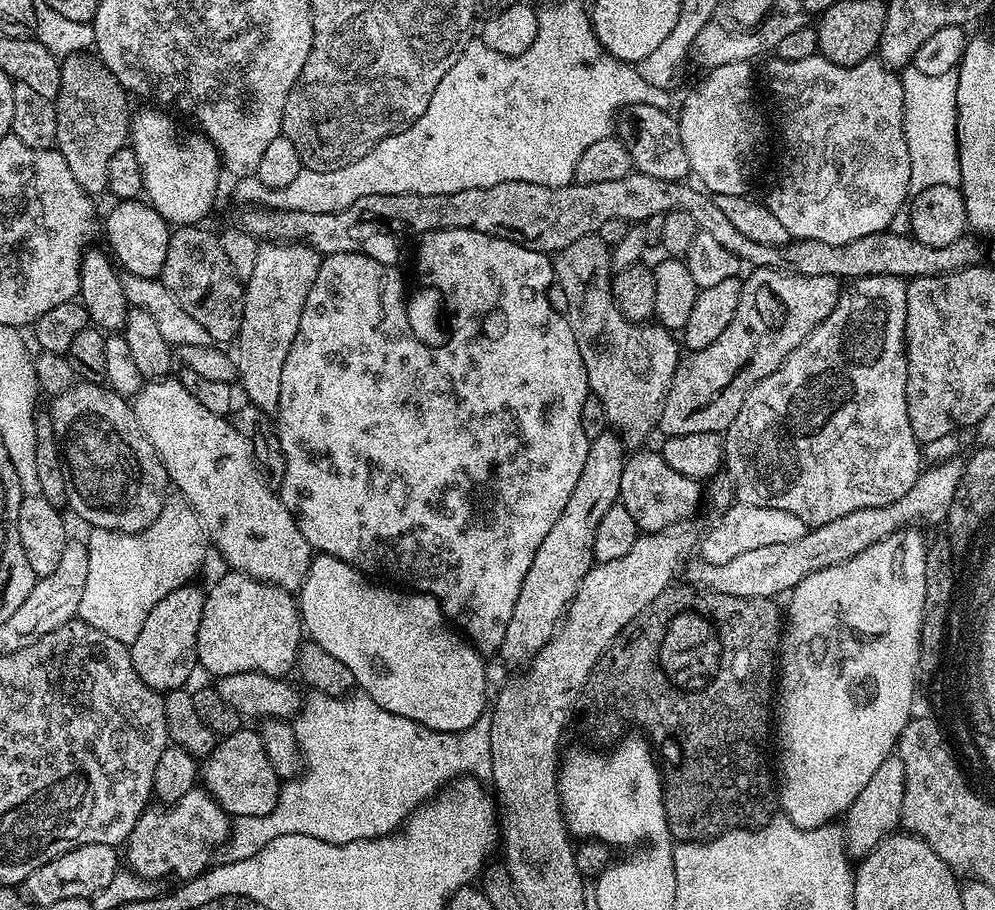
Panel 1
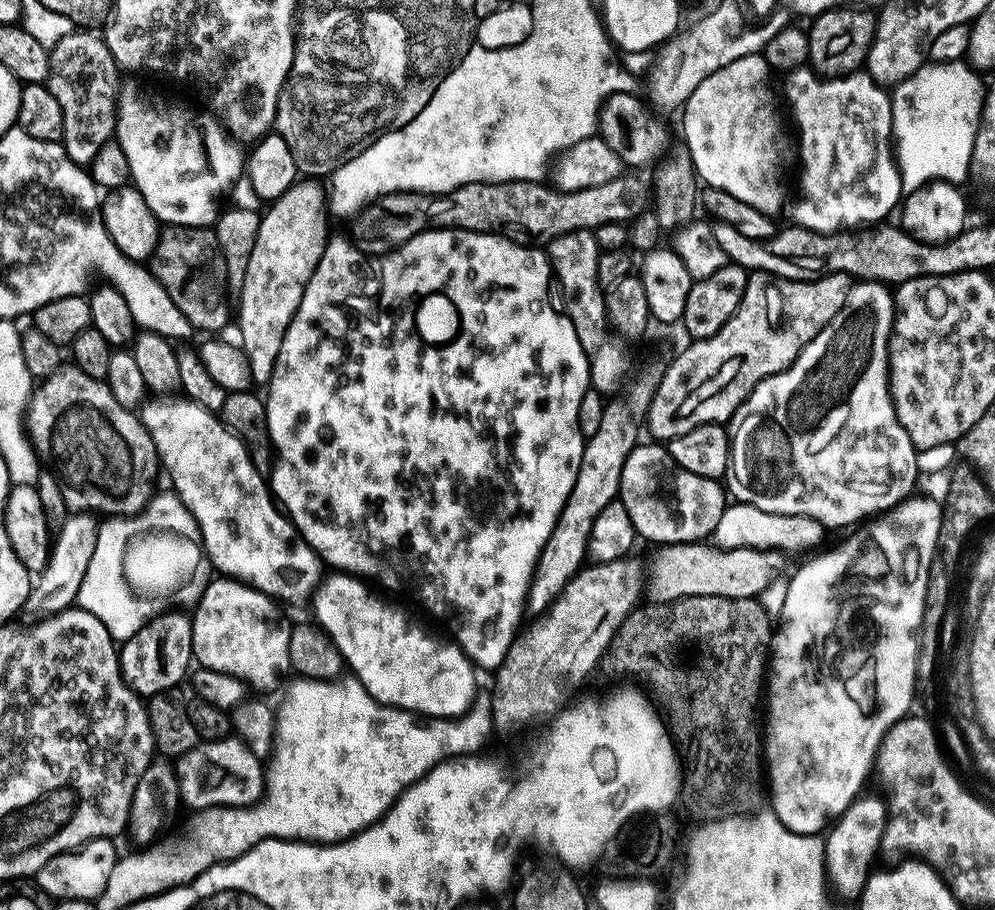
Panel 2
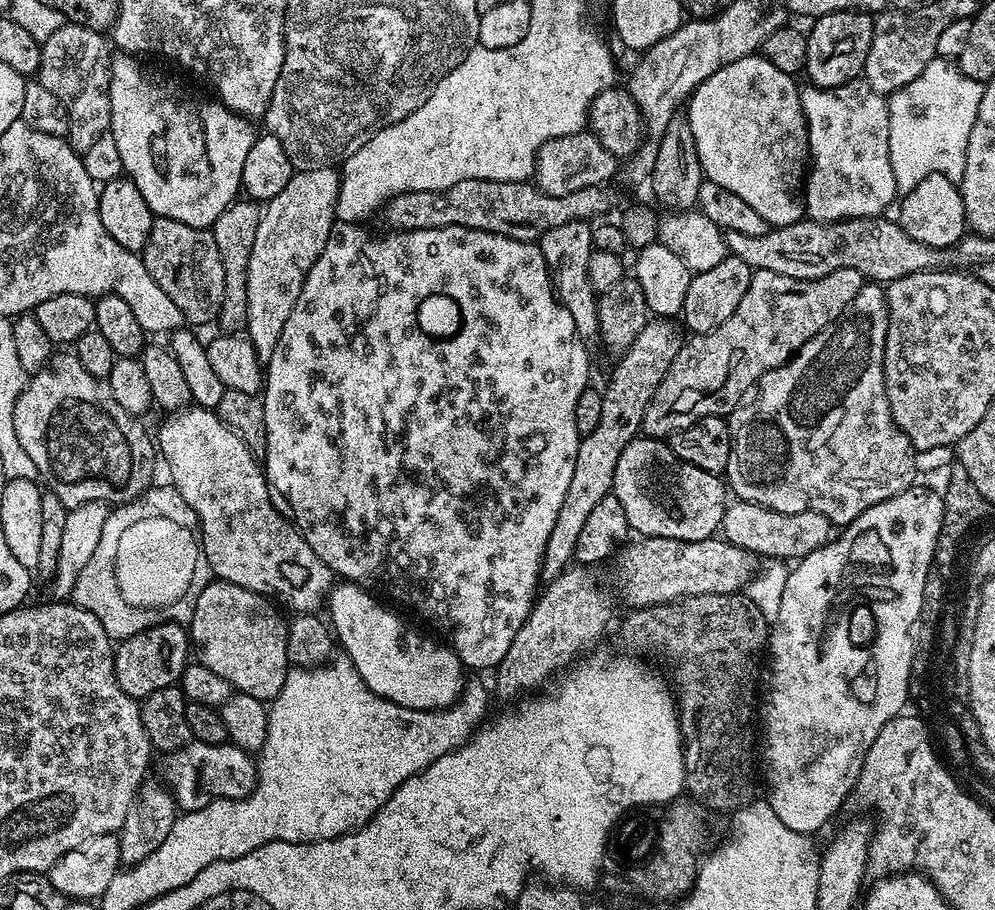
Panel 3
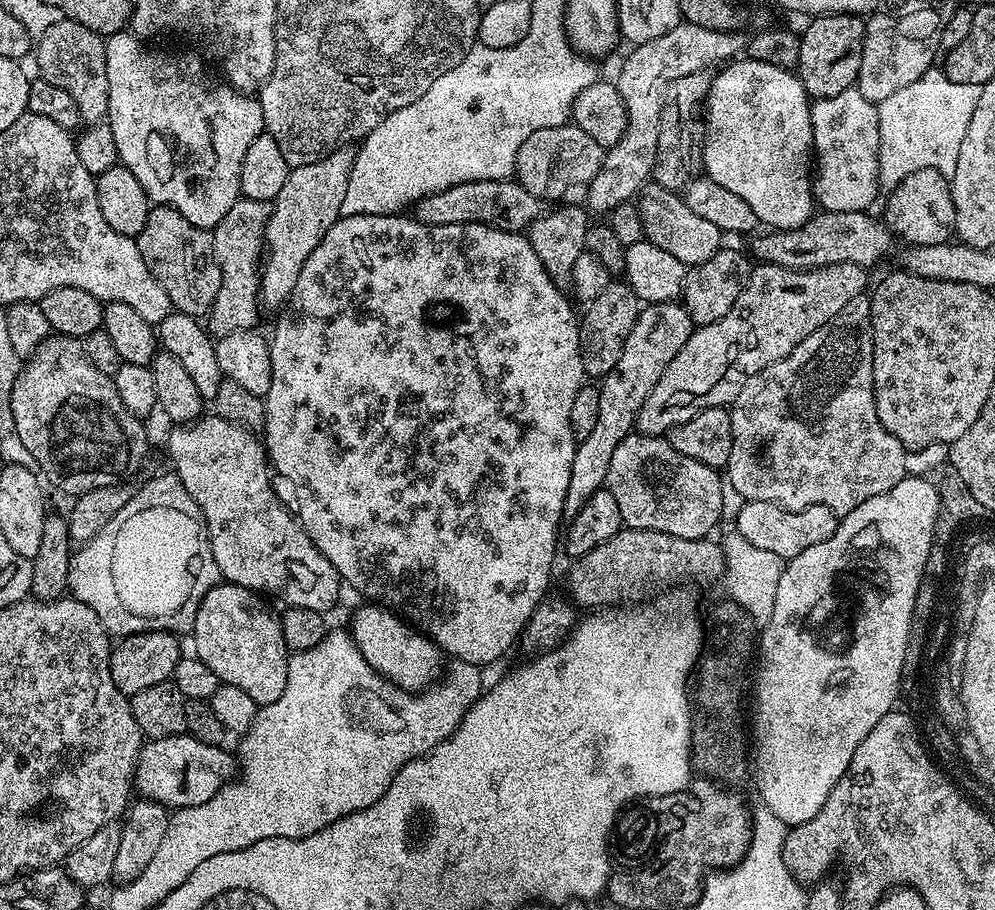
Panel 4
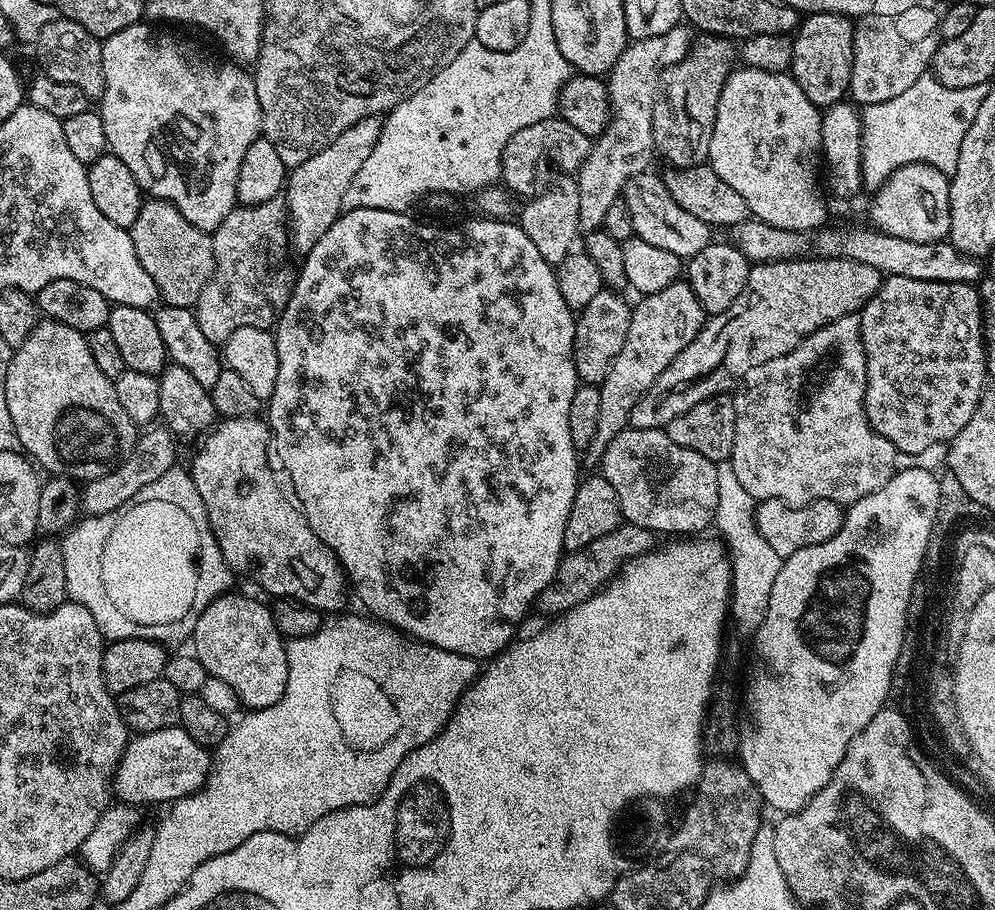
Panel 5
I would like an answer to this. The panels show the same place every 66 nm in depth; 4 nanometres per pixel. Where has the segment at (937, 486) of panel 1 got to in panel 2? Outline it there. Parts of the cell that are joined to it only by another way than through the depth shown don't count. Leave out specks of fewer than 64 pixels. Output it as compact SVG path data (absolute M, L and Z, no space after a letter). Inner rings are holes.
M708 542L666 544L655 549L656 569L650 572L646 588L653 592L655 603L670 602L683 596L717 596L718 598L756 598L768 584L784 571L785 553L770 548L718 548Z

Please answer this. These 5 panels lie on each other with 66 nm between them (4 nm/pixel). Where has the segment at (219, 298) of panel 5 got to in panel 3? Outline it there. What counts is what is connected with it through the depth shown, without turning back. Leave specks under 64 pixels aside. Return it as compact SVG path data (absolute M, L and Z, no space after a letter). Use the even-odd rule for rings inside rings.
M248 198L237 199L212 225L214 242L218 242L218 254L222 254L222 270L224 271L224 297L218 317L219 331L224 334L236 334L248 322L248 259L252 256L254 236L258 230L258 222L262 208L259 203Z

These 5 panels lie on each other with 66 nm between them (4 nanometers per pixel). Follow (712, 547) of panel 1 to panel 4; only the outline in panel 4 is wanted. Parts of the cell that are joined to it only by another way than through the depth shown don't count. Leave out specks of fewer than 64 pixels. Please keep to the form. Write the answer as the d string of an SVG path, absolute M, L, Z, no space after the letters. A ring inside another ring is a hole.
M757 500L744 502L734 519L735 531L739 536L759 550L780 555L785 562L802 554L802 550L810 550L810 546L818 546L818 542L826 542L826 538L834 534L837 523L836 513L826 506L806 506L792 512L789 508L779 508L777 504Z

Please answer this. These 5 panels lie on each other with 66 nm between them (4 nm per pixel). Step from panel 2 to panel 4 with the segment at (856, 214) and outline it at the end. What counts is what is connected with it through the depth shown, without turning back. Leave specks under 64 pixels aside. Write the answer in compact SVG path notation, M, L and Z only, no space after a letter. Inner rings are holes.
M853 86L842 90L842 94L834 94L834 98L822 98L812 104L812 133L814 134L814 179L812 194L815 203L825 212L867 212L876 200L876 191L881 191L882 177L880 174L880 135L878 134L878 107L873 101L860 93L859 87Z

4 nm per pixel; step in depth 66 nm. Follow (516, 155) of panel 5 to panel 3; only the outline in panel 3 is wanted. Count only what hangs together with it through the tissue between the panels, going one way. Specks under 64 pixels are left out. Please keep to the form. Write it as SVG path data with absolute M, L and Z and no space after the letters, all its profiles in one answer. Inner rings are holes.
M583 130L569 136L559 136L553 140L547 140L536 153L536 170L534 173L534 183L540 191L548 196L565 196L574 190L582 190L583 188L598 188L607 185L607 180L616 172L617 157L610 154L610 150L606 150L606 146L602 146L602 142L598 142L598 138L592 135L591 131Z

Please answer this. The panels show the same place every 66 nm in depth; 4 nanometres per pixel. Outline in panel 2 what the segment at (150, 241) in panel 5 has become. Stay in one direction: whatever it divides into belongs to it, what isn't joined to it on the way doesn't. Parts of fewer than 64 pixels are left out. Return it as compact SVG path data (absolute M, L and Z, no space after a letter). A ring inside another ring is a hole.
M181 224L167 225L161 231L156 249L152 252L150 271L158 282L162 282L166 294L170 294L170 298L174 298L174 306L178 306L178 310L182 310L182 314L186 314L193 329L200 331L201 328L202 331L208 332L204 334L223 333L220 331L228 324L228 308L224 305L224 292L226 293L228 288L228 275L224 265L224 255L220 253L218 246L218 238L211 227L191 228Z

